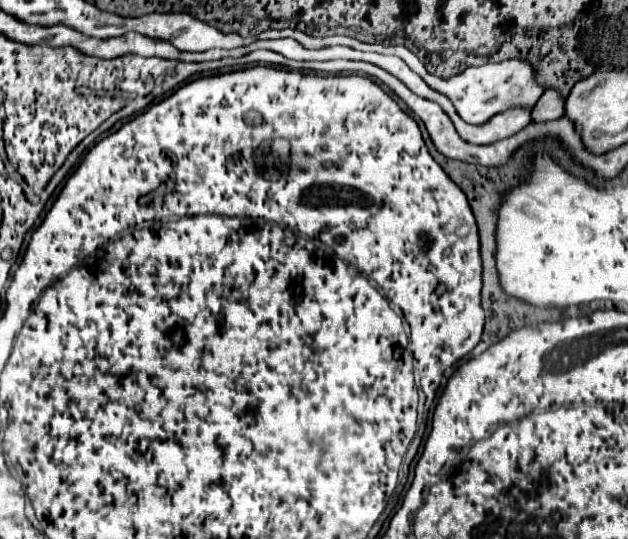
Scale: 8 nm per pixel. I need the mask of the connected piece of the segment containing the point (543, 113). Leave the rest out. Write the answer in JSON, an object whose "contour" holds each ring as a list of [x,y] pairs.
{"contour":[[[546,89],[540,101],[532,109],[532,121],[548,121],[558,119],[564,115],[566,99],[560,95],[558,89]]]}

